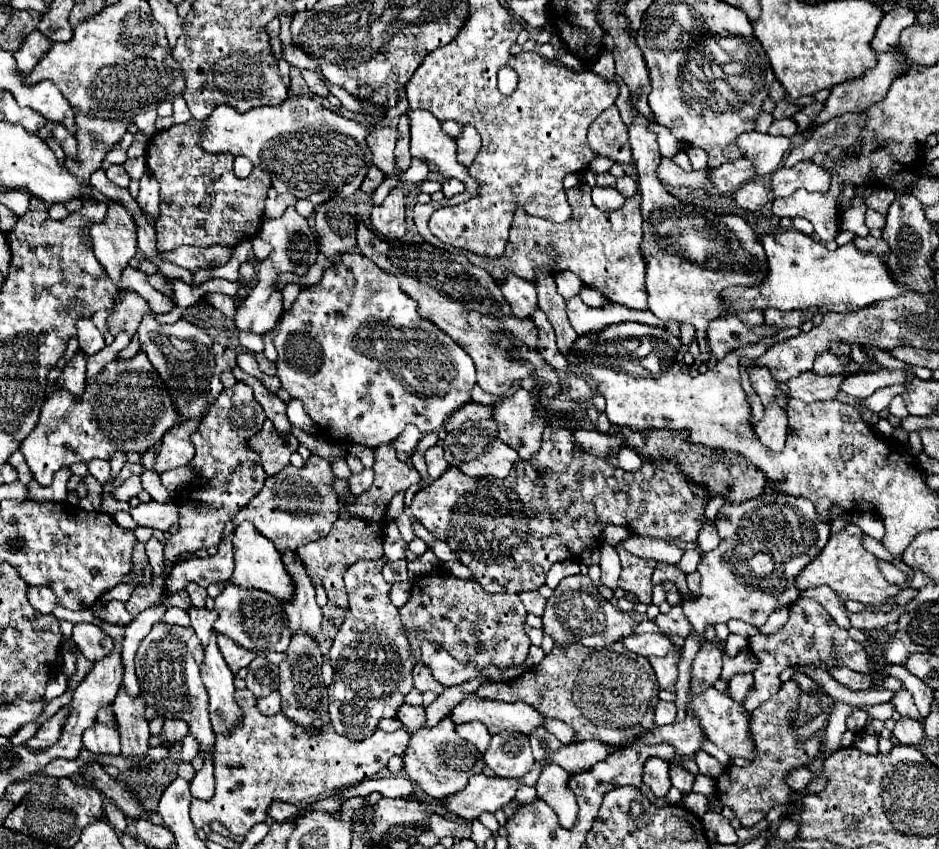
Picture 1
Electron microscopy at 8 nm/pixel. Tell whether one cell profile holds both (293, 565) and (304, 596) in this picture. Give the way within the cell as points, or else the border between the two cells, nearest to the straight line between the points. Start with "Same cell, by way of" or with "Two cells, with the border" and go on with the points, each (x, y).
Same cell, by way of (302, 581)

